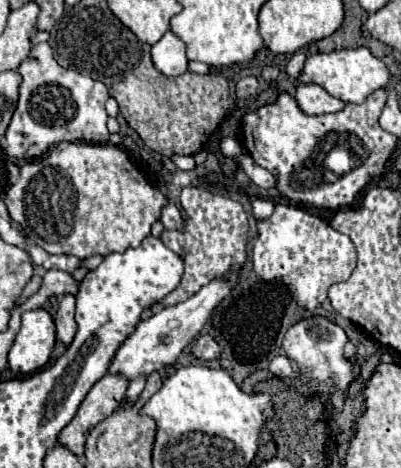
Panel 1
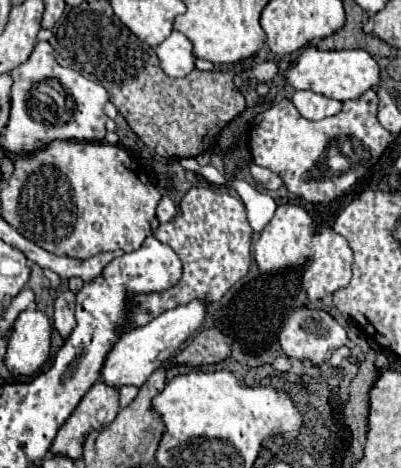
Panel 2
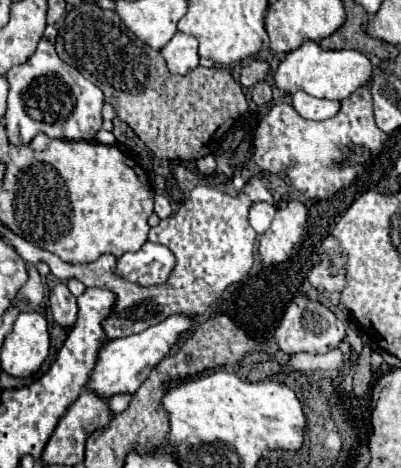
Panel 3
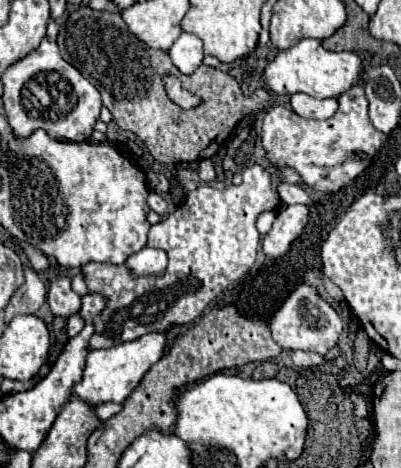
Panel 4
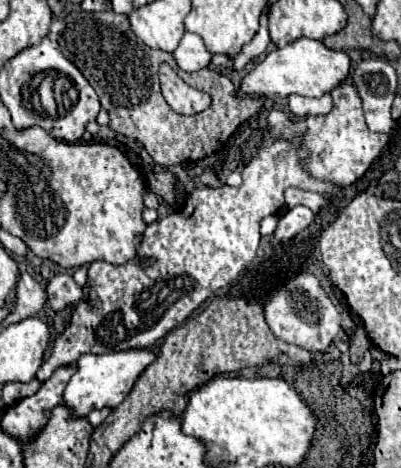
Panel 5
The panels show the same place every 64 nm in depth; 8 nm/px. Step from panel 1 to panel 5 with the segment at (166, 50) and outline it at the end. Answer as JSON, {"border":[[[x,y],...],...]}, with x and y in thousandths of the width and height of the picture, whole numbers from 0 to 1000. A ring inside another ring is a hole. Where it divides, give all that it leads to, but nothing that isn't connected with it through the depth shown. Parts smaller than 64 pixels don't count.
{"border":[[[464,68],[449,98],[434,107],[434,124],[459,154],[489,154],[499,145],[524,141],[529,111],[519,111],[519,103],[509,98],[499,77]]]}

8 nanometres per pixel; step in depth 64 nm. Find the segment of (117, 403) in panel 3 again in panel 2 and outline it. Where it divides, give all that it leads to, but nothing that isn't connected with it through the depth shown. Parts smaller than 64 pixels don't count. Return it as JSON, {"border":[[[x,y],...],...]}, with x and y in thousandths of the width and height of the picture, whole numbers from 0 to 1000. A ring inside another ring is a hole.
{"border":[[[309,825],[309,829],[299,829],[299,838],[294,838],[294,846],[299,846],[299,855],[294,855],[299,872],[314,872],[314,868],[339,850],[339,842],[344,842],[344,829],[334,829],[334,825]]]}

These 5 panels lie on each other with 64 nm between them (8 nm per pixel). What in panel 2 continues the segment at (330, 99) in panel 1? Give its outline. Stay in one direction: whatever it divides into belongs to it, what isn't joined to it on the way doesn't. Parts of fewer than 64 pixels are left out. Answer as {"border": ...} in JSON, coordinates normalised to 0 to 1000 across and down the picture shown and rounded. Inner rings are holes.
{"border":[[[773,192],[733,197],[728,218],[743,231],[743,239],[768,256],[803,256],[803,252],[833,248],[833,244],[843,244],[853,235],[853,218],[813,209],[803,201],[773,197]]]}

